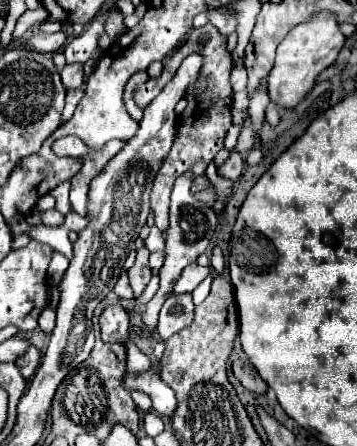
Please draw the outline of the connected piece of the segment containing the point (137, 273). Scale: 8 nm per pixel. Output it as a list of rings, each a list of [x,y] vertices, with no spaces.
[[[147,248],[137,250],[135,266],[129,268],[127,274],[129,274],[131,288],[133,288],[133,298],[137,300],[137,298],[143,294],[143,290],[145,290],[149,278],[151,278],[151,268],[149,268],[149,250],[147,250]]]

